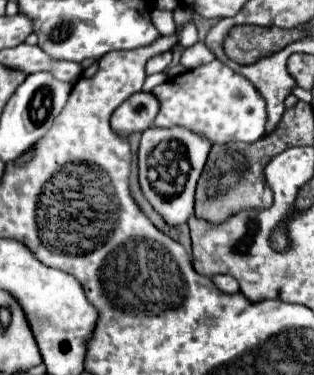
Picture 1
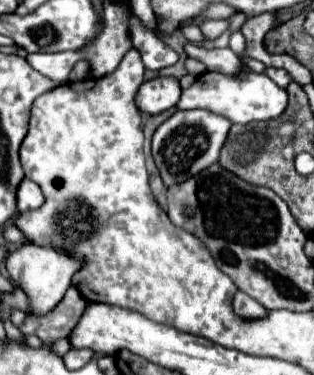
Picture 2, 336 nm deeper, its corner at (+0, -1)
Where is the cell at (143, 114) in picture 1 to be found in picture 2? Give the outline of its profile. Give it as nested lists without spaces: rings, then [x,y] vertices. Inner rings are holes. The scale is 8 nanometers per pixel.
[[[156,77],[146,81],[136,95],[136,105],[142,113],[158,115],[174,107],[180,99],[180,85],[174,77]]]

